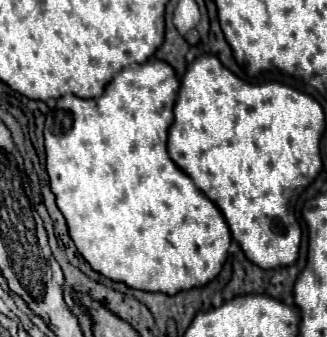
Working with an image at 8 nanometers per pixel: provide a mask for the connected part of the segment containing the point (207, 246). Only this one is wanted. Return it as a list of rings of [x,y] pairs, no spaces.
[[[150,58],[144,64],[130,64],[128,68],[124,68],[108,84],[104,94],[98,96],[98,98],[88,98],[86,100],[86,98],[78,98],[74,94],[66,94],[66,96],[58,98],[54,110],[46,118],[46,128],[44,128],[46,170],[48,170],[48,176],[50,176],[50,188],[56,194],[56,204],[58,204],[60,212],[64,214],[64,218],[68,222],[68,232],[70,232],[70,238],[74,240],[78,252],[84,256],[84,260],[96,272],[104,274],[106,278],[120,280],[130,288],[138,288],[138,290],[146,290],[146,292],[176,294],[180,290],[190,290],[190,288],[208,284],[222,270],[222,264],[226,262],[226,256],[228,256],[228,248],[232,244],[232,234],[230,234],[230,228],[228,228],[220,208],[216,208],[216,204],[212,204],[212,200],[208,200],[194,186],[190,176],[186,172],[182,172],[174,164],[174,160],[168,156],[168,146],[166,146],[168,144],[168,128],[174,122],[174,102],[176,102],[176,96],[178,96],[178,88],[180,88],[180,80],[178,80],[174,68],[164,60]]]

